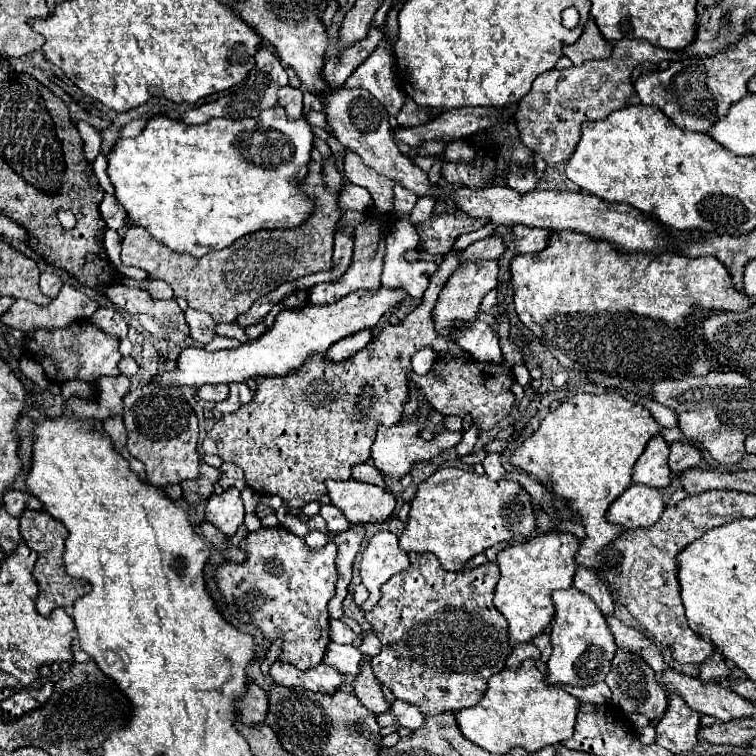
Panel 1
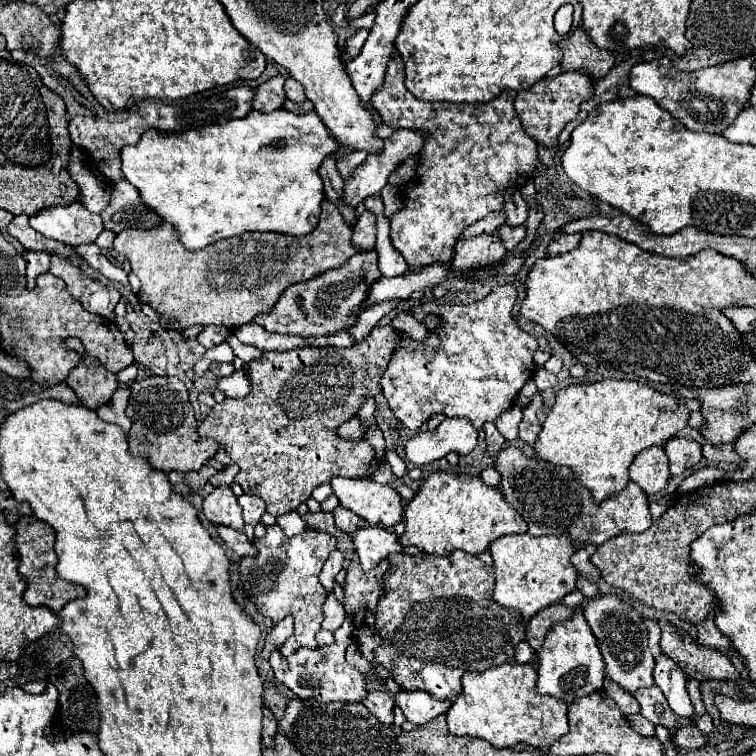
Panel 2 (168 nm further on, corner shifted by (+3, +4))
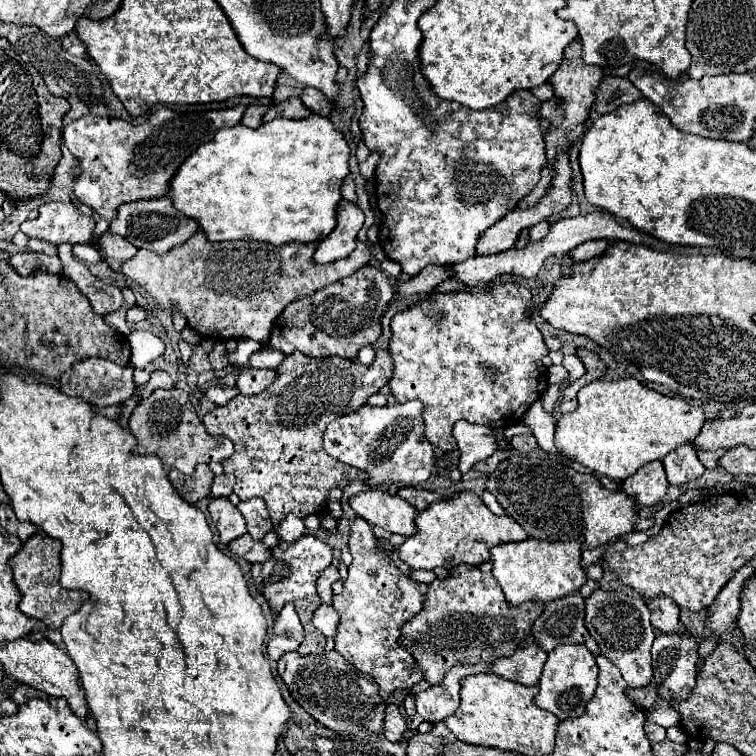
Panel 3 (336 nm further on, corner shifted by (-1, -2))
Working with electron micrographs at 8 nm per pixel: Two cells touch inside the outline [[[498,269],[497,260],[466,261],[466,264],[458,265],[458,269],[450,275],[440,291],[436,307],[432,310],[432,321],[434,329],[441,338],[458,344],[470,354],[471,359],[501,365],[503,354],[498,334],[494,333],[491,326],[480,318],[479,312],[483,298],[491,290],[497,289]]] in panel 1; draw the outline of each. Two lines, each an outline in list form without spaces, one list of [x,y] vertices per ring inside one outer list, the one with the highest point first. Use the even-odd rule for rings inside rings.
[[[497,260],[466,261],[466,264],[458,265],[458,269],[450,275],[442,287],[436,307],[432,310],[434,329],[437,330],[438,335],[441,335],[441,338],[446,339],[447,342],[455,343],[457,323],[471,325],[477,318],[480,318],[480,303],[488,292],[497,289],[498,269]]]
[[[481,318],[471,325],[457,323],[455,343],[470,354],[471,359],[498,365],[503,363],[498,334]]]

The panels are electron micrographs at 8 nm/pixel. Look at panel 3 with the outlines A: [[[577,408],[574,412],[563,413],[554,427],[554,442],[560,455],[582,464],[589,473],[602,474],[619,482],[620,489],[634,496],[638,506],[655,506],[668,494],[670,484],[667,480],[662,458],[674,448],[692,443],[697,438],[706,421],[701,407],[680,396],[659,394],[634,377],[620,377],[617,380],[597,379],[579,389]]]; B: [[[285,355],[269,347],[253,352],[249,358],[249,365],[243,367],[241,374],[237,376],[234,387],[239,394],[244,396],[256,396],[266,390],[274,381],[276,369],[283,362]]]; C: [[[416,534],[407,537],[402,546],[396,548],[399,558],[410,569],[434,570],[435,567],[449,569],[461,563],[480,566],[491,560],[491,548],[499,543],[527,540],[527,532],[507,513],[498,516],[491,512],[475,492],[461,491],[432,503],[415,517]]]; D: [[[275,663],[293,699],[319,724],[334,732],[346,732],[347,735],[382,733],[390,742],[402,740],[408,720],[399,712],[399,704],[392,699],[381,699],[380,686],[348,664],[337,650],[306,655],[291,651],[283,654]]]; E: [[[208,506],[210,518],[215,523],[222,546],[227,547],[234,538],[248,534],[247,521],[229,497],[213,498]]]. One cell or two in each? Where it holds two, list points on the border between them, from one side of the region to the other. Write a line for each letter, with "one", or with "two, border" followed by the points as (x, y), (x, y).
A: two, border (661, 460), (648, 461), (641, 465), (621, 484)
B: two, border (247, 366), (261, 368), (275, 369)
C: one
D: two, border (387, 701), (383, 708), (382, 732)
E: one

